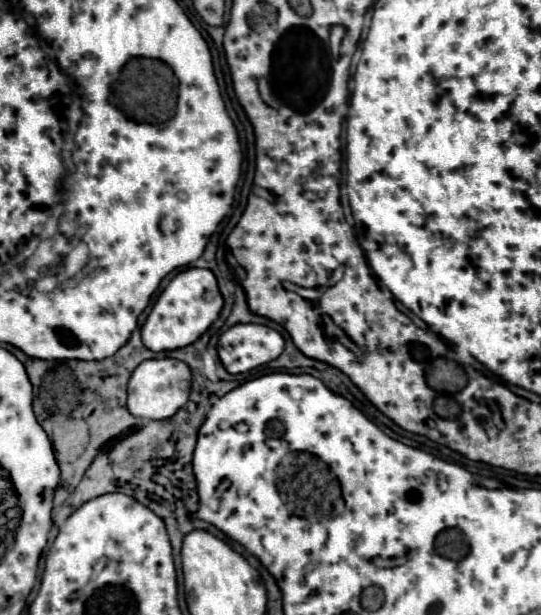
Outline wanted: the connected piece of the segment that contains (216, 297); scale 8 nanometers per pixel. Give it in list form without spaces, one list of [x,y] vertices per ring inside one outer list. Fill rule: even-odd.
[[[185,269],[177,273],[165,291],[153,305],[145,325],[141,327],[141,337],[151,351],[173,351],[195,343],[209,325],[219,317],[223,309],[223,297],[217,287],[217,279],[209,269]]]

